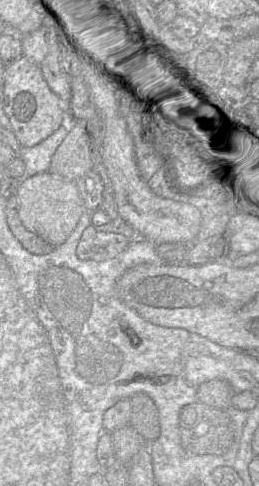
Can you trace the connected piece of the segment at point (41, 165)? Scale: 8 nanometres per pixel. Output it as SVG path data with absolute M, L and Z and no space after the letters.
M65 114L61 126L48 138L35 146L21 147L19 157L24 162L24 174L16 180L25 180L35 174L48 171L56 149L73 126L74 124L70 124Z

